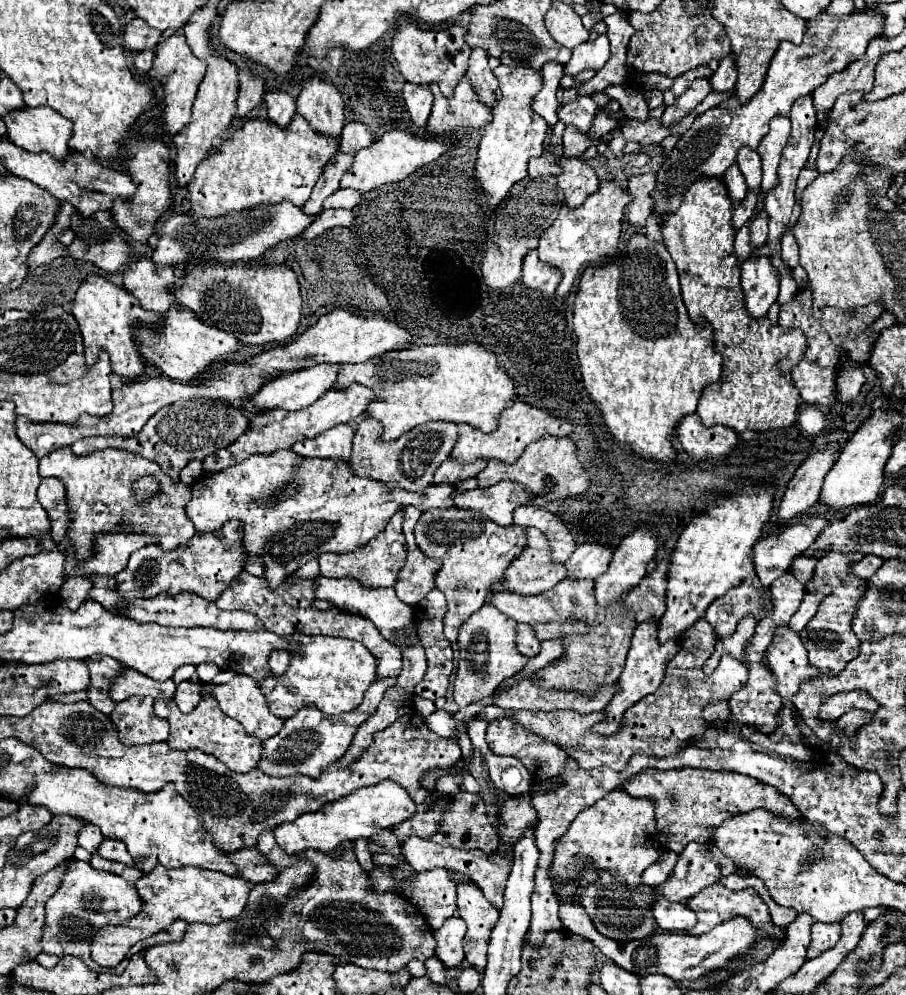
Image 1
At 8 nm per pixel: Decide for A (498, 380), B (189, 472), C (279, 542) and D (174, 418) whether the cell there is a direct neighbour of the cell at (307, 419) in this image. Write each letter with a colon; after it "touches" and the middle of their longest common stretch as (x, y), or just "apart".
A: touches (364, 386)
B: touches (203, 468)
C: touches (246, 459)
D: touches (231, 444)

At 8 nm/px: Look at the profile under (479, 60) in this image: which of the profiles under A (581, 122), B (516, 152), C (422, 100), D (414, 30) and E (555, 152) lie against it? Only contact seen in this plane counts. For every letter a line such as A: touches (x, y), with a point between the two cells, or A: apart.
A: apart
B: touches (495, 76)
C: apart
D: touches (467, 61)
E: apart

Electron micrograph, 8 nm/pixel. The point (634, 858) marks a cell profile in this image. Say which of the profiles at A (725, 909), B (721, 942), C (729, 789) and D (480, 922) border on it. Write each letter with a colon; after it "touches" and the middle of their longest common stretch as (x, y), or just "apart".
A: apart
B: touches (575, 889)
C: touches (654, 812)
D: apart

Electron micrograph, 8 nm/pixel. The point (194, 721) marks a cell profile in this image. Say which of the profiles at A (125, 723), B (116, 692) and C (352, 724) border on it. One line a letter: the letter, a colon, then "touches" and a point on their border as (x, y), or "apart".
A: touches (162, 718)
B: touches (163, 698)
C: touches (261, 754)

